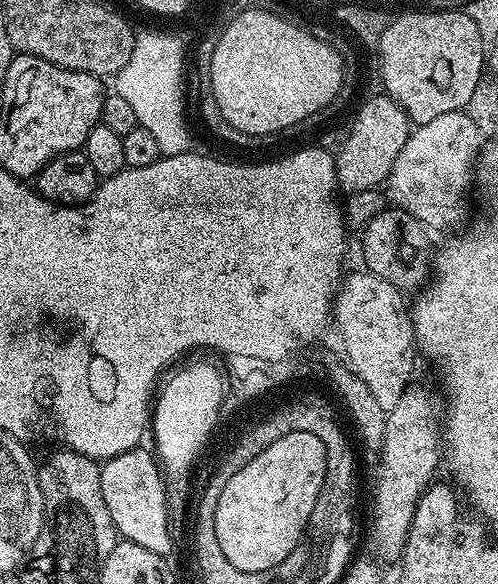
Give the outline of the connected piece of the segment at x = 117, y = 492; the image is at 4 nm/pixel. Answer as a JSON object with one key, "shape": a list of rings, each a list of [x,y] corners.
{"shape":[[[142,450],[120,453],[101,464],[100,489],[104,493],[104,505],[108,505],[115,532],[122,539],[144,545],[144,549],[152,549],[157,555],[169,556],[176,540],[170,535],[169,509],[159,460],[150,451],[151,456]]]}

